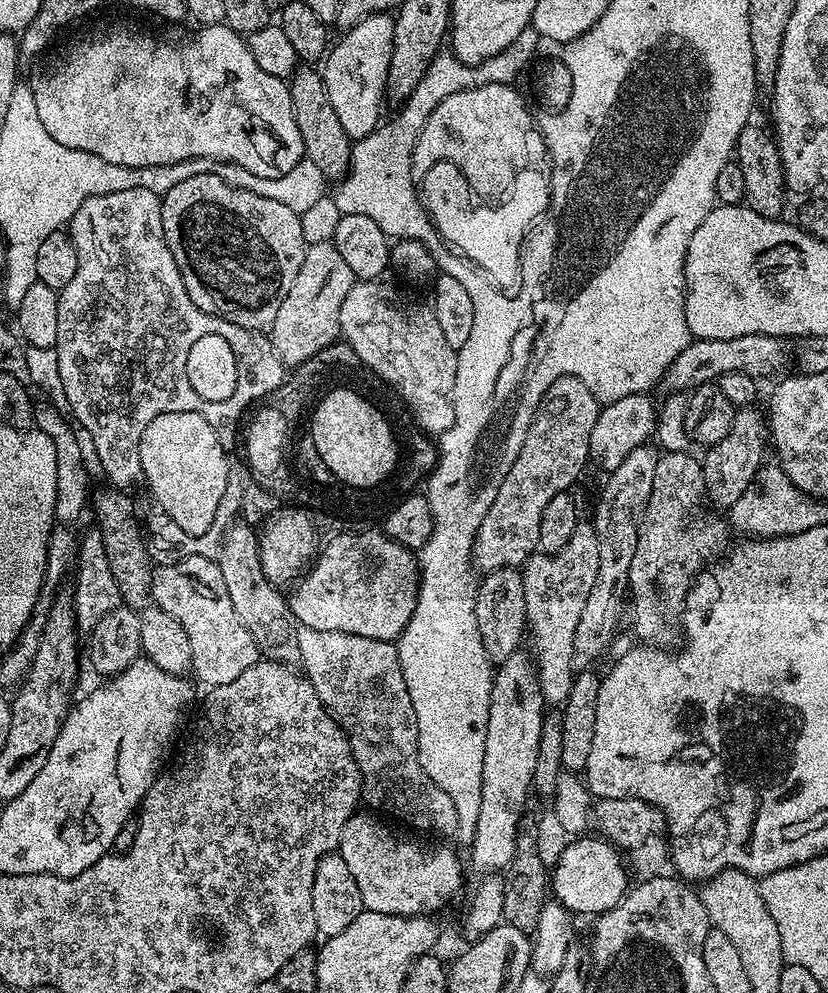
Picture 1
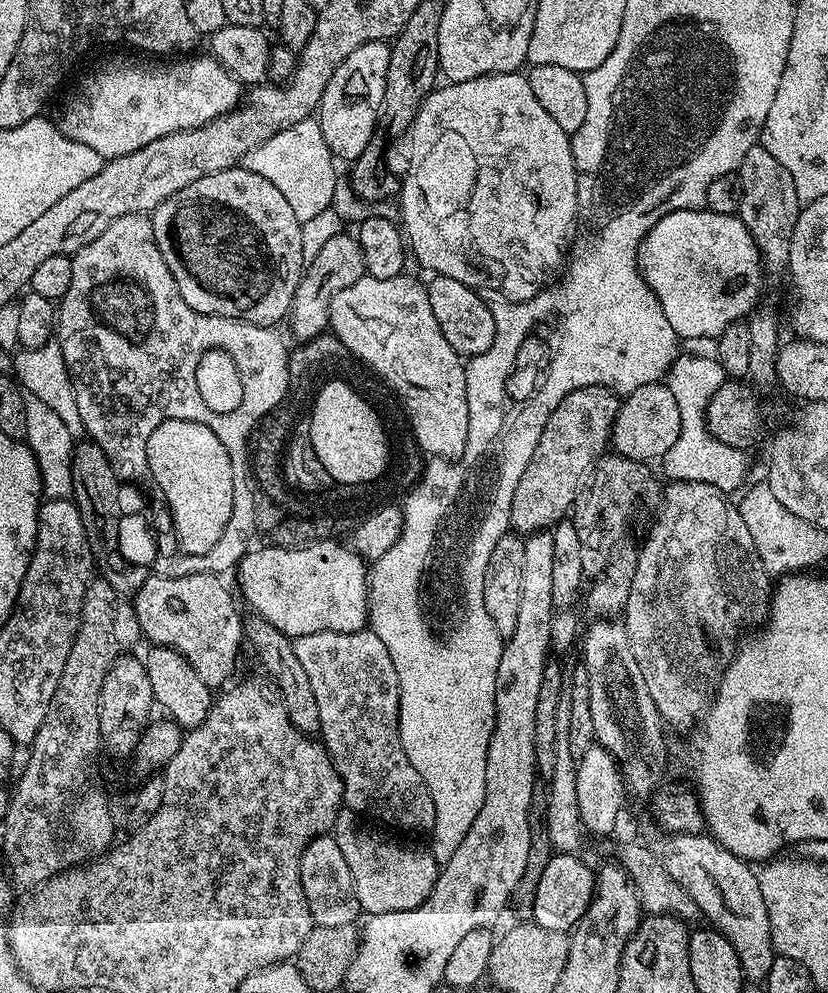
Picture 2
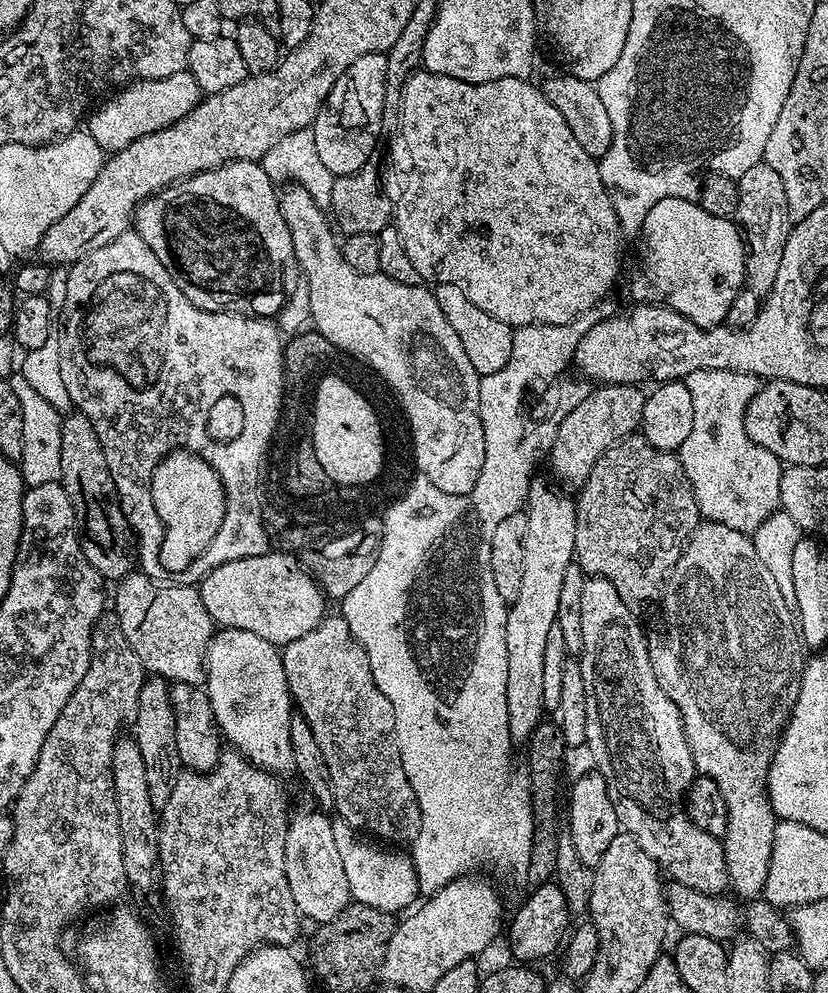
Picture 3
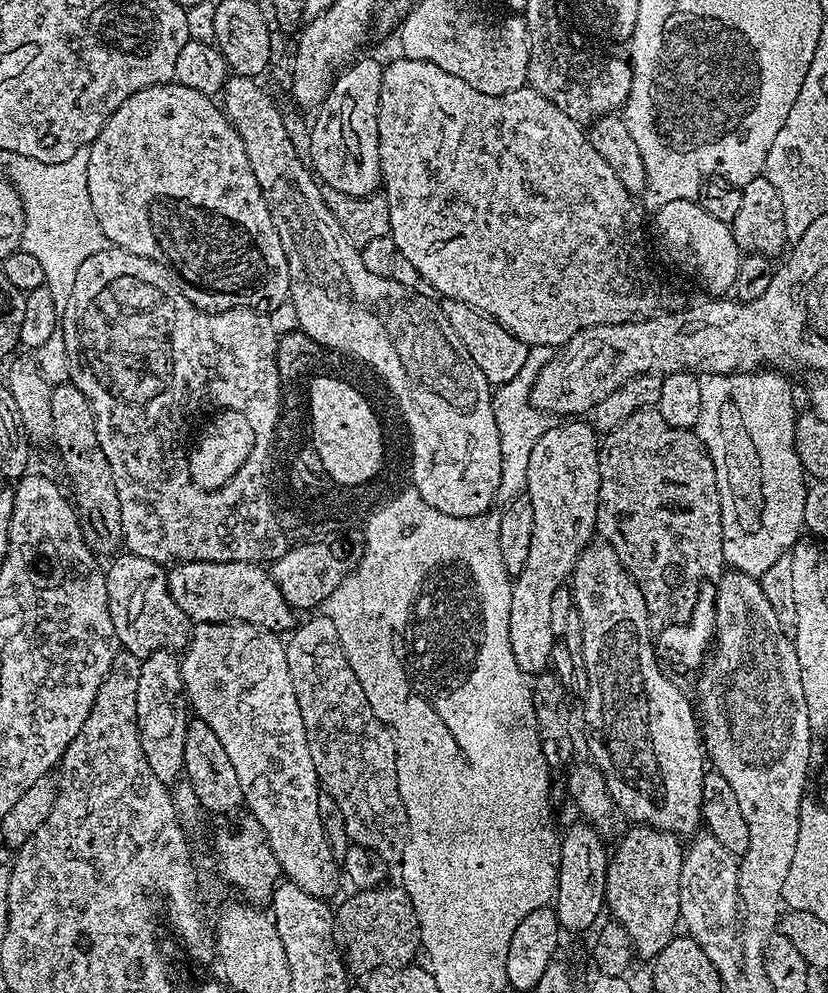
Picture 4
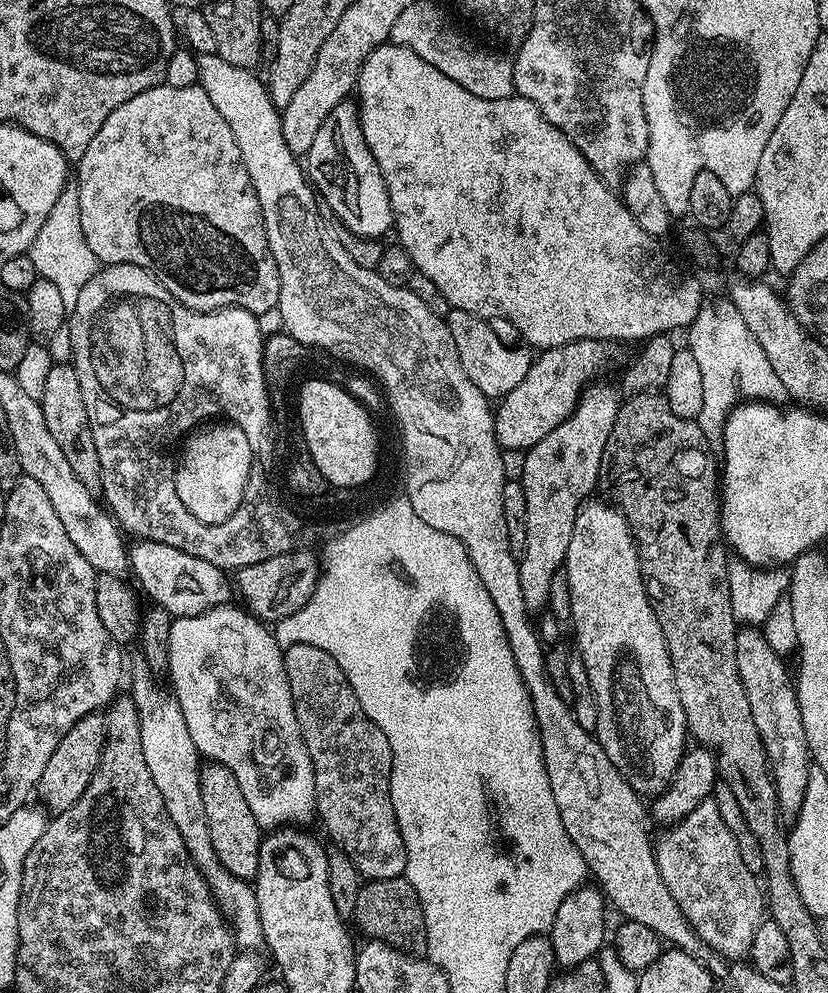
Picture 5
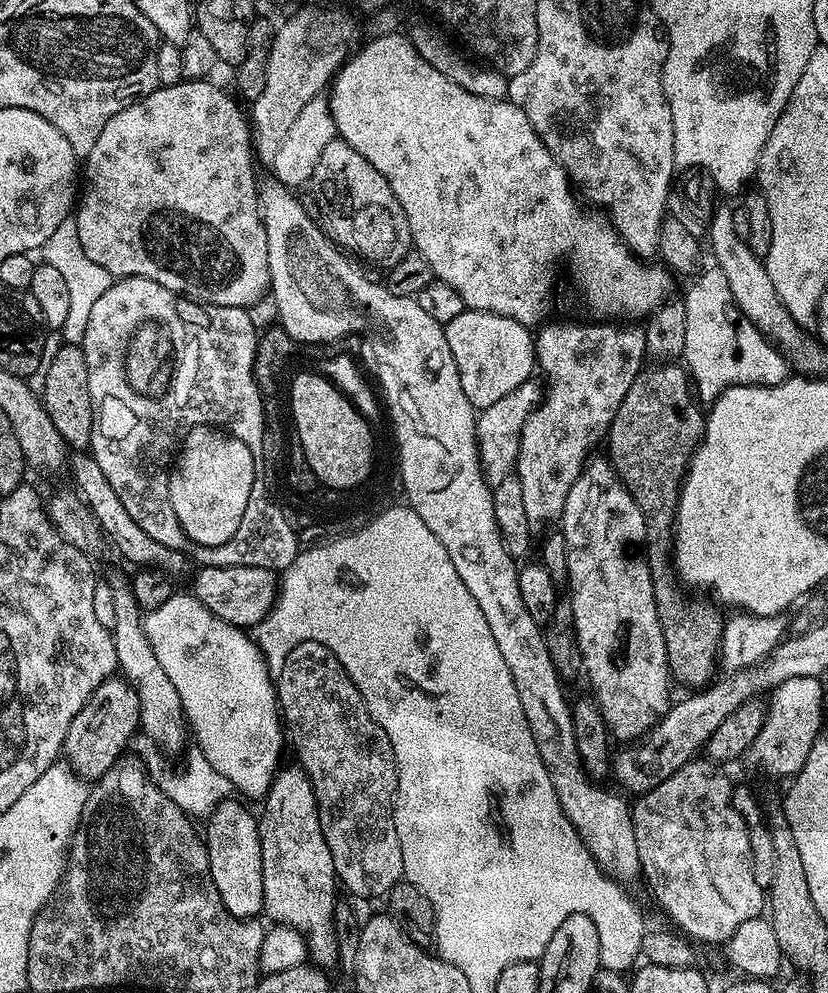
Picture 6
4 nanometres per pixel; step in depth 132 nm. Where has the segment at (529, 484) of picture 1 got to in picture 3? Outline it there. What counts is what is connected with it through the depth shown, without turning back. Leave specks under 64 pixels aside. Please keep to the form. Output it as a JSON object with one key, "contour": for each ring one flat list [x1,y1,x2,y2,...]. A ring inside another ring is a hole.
{"contour":[[600,384,593,387,588,396,582,398,582,402,578,402,578,406,574,406,570,414,566,414,566,418,562,418,562,422,556,428,556,437,552,439,550,445,553,474,568,484,582,486,590,470,596,465,598,458,602,458,607,448,614,446,622,438,633,435,641,427,645,397,645,389,635,384]]}

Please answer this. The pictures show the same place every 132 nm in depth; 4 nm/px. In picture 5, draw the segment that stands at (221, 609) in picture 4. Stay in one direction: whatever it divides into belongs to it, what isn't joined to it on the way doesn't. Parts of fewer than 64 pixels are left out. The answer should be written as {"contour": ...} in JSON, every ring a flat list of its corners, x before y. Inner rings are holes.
{"contour":[[133,539,127,545,127,550,131,575,136,575,136,580,144,587,149,601,165,608,174,618,202,614,233,599,234,588,226,572,210,562,157,540]]}

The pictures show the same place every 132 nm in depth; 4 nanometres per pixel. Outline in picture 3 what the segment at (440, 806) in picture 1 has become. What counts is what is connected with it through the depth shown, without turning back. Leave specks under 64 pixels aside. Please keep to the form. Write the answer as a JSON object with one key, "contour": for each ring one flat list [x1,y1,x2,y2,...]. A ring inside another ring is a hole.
{"contour":[[325,615,320,624,314,626,314,630,283,645,282,659,288,693,310,730,314,730,314,738,326,757,326,766,330,766,330,782,336,803,335,815,350,822,350,826,361,833,373,832,374,835,381,836,376,838,384,842,415,840,422,830,422,810,418,806,414,786,410,786,406,770,402,766,394,730,394,706,390,706,390,698,386,698,386,694,382,694,382,690,376,685,366,650,352,635,343,615]]}

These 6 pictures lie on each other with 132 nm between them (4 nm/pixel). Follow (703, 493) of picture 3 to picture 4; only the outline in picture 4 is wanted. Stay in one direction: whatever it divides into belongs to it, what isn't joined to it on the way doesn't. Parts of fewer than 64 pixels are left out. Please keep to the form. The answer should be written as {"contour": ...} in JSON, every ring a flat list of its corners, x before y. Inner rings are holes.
{"contour":[[757,370,755,372,731,372,730,374,704,374,699,377,701,386,701,414,694,427,701,446,707,450,708,457,716,475,716,489,720,495,720,521,724,531,724,558,735,571,745,572,748,576,761,577,780,556,785,555,797,540,801,539,804,528,804,493,806,491,806,473,800,465,796,453,796,418,798,409,792,401,792,388,788,385,787,375,776,370]]}

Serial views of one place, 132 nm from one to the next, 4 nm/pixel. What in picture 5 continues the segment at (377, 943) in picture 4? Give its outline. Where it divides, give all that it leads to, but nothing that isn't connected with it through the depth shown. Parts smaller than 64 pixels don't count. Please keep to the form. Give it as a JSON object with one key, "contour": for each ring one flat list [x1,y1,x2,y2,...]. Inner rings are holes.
{"contour":[[404,876,361,883,354,923,365,932,368,940,381,940,399,952,420,954,428,947,422,902,418,894,414,894,414,886,410,886]]}

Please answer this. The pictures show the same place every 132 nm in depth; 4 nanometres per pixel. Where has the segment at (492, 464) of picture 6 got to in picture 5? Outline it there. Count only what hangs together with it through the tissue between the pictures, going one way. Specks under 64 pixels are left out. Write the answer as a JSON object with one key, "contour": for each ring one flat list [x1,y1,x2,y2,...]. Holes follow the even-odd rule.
{"contour":[[575,340,543,349,533,359,530,370,526,370,526,378,522,378,510,394,499,397,495,405,496,441,501,449,520,454,542,442,542,438,546,438,546,434,550,434,550,430,554,430,554,426,558,426,576,408,580,393,607,366,612,356,608,348,611,347,602,340]]}

